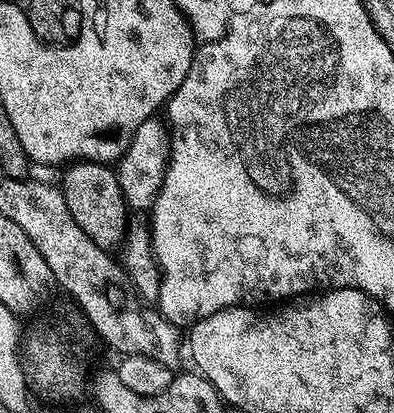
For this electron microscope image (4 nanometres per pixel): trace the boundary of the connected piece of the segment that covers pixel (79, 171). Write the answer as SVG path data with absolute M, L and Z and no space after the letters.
M75 161L65 168L60 182L60 190L68 205L68 213L76 217L76 225L96 241L96 245L114 249L123 242L128 222L128 208L122 190L118 184L118 176L113 166L105 163L88 163Z

